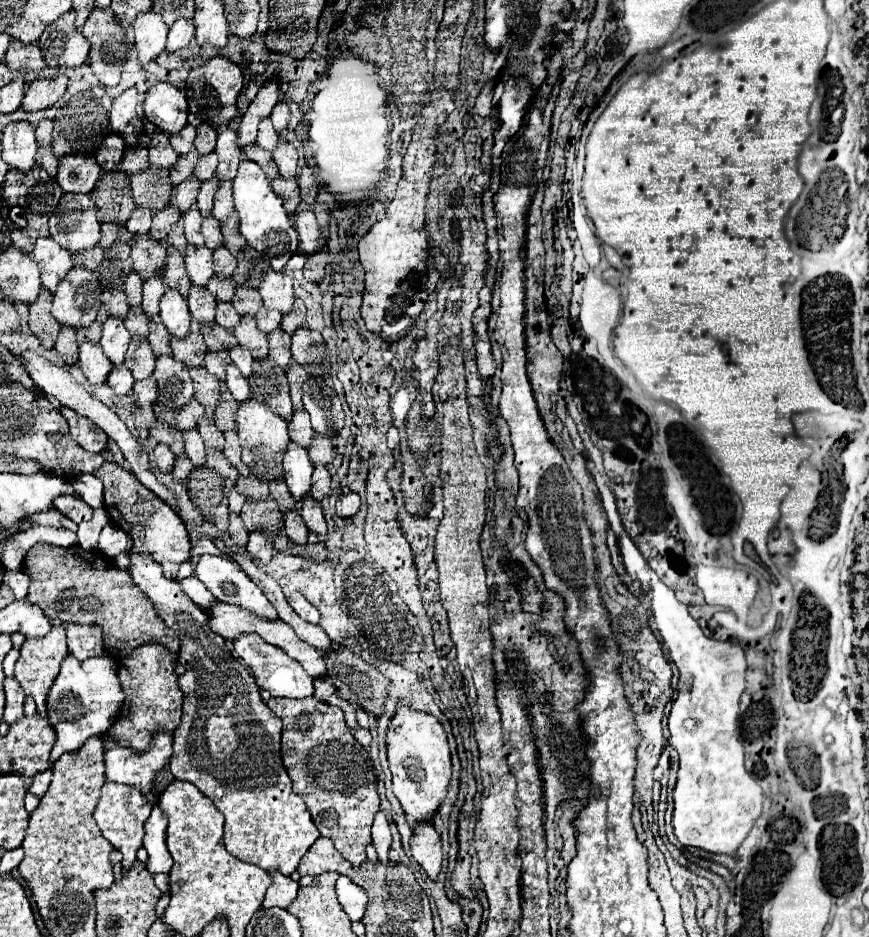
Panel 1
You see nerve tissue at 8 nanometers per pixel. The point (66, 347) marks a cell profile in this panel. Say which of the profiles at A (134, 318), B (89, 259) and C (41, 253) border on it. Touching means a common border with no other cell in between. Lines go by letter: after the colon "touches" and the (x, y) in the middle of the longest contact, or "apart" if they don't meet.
A: apart
B: apart
C: apart

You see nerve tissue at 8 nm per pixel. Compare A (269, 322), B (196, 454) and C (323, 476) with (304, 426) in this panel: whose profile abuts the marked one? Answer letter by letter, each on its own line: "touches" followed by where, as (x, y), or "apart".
A: apart
B: apart
C: apart

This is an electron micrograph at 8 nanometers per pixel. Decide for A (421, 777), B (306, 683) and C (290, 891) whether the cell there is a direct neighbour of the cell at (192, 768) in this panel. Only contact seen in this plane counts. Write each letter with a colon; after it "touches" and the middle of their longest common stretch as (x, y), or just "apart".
A: apart
B: touches (250, 673)
C: touches (280, 873)

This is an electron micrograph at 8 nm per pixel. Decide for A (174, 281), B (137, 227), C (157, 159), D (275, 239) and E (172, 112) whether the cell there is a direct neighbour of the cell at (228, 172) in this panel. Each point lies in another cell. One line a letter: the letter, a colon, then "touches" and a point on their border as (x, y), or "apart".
A: apart
B: apart
C: apart
D: touches (237, 169)
E: apart

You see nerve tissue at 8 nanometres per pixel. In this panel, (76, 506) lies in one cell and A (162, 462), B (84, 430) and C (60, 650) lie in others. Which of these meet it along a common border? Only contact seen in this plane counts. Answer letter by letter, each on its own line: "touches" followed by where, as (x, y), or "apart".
A: apart
B: apart
C: apart

